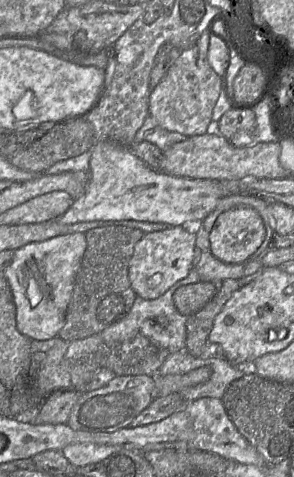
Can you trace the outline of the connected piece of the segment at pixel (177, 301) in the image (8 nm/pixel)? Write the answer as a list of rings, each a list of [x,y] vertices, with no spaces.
[[[199,280],[179,287],[173,295],[174,306],[182,315],[189,317],[215,297],[221,288],[221,282]]]

